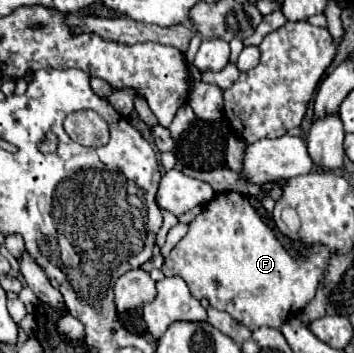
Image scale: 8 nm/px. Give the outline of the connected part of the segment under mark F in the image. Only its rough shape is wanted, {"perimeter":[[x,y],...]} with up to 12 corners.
{"perimeter":[[214,196],[164,258],[248,330],[314,298],[330,254],[292,256],[248,198]]}

